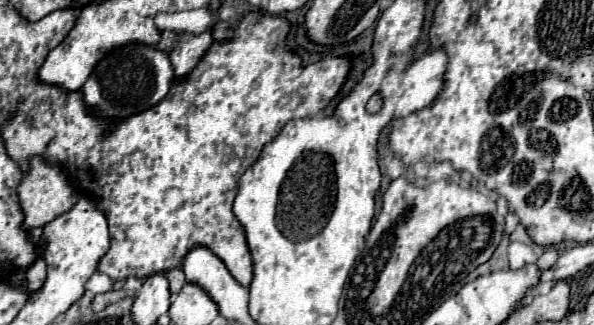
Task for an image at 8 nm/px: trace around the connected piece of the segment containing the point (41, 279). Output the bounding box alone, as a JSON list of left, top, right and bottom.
[28,258,46,294]

